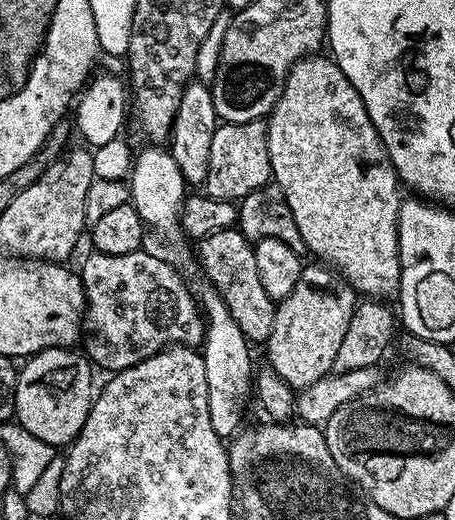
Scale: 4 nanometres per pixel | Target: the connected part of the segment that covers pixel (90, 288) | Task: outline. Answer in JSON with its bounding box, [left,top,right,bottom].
[79,250,205,374]

